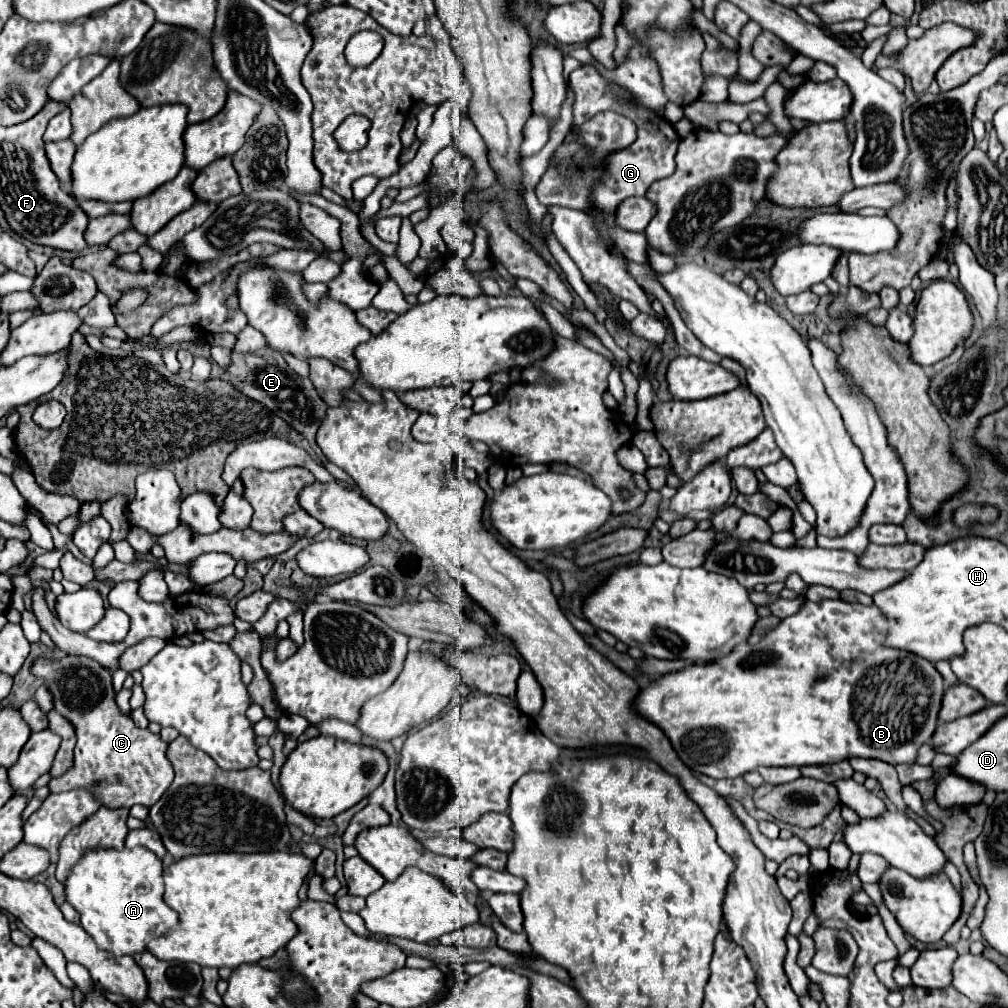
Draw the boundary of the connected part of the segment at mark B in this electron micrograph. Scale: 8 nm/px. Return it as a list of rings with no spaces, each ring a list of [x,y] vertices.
[[[806,600],[802,608],[782,620],[772,632],[764,636],[764,640],[756,646],[750,646],[746,642],[738,644],[732,648],[730,654],[718,658],[716,662],[710,664],[694,664],[678,672],[670,672],[664,676],[658,676],[652,680],[646,688],[640,688],[638,698],[634,698],[634,708],[640,716],[644,716],[648,722],[654,722],[670,740],[674,746],[676,754],[680,760],[694,772],[706,774],[710,778],[736,778],[744,776],[746,772],[752,772],[760,766],[806,766],[806,764],[828,764],[828,762],[838,762],[846,760],[852,756],[862,756],[862,758],[876,758],[884,760],[892,766],[908,762],[914,764],[916,752],[922,744],[930,740],[934,734],[936,722],[938,722],[938,710],[942,704],[942,692],[944,692],[944,680],[936,672],[934,664],[928,660],[922,660],[920,656],[914,656],[910,652],[898,652],[894,648],[886,648],[882,640],[886,640],[886,620],[882,620],[882,612],[874,606],[862,606],[862,604],[848,604],[842,600],[824,600],[824,602],[810,602]]]

